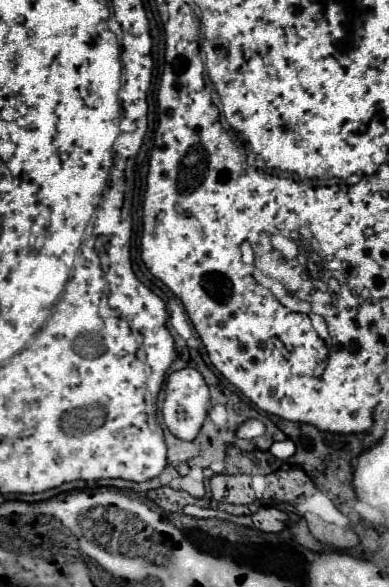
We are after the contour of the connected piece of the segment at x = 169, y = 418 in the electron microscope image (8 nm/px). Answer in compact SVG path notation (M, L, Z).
M183 368L183 370L169 374L167 384L165 384L165 402L163 402L161 412L163 412L165 426L171 430L173 436L181 440L193 440L199 434L210 408L210 390L199 370Z

